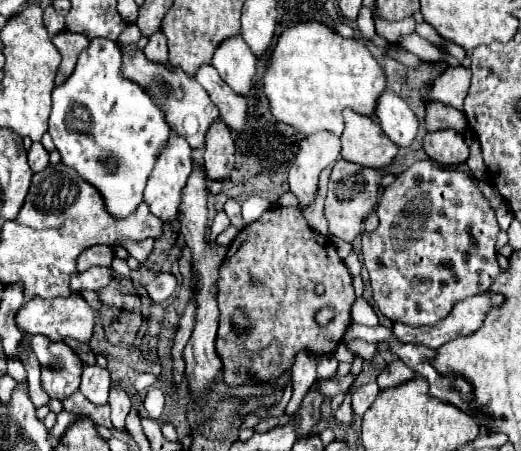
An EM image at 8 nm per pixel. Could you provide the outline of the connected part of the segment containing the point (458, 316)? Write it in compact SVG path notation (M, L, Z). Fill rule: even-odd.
M486 291L486 293L480 293L472 299L466 299L466 301L460 301L452 313L442 319L440 323L436 325L428 325L428 327L410 327L410 325L392 325L392 333L396 339L400 339L402 343L420 343L420 345L426 345L430 349L438 349L442 347L444 343L452 341L452 339L458 339L458 337L466 337L466 335L472 335L474 331L478 331L486 319L486 315L494 309L494 307L500 307L504 303L504 295L500 293L494 293L494 291Z

